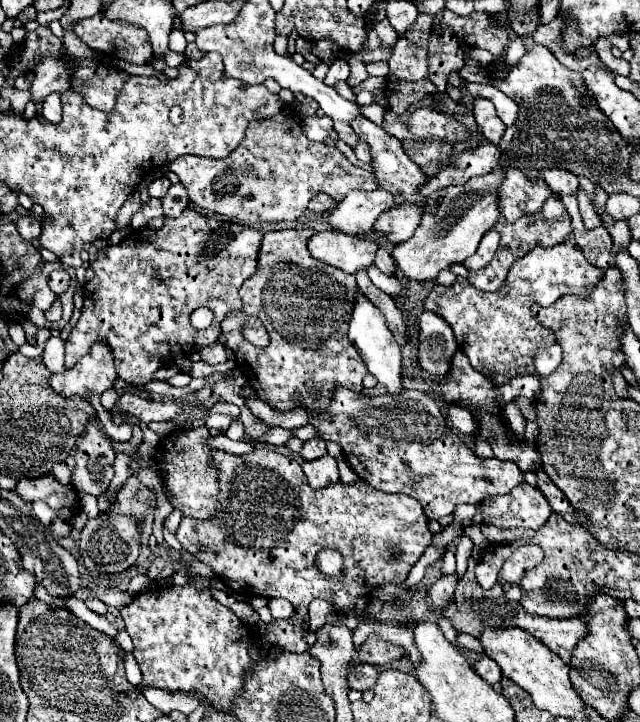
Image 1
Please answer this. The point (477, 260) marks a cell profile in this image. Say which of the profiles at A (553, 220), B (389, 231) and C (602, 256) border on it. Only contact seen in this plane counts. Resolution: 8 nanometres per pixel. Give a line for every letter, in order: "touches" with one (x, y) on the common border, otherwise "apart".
A: touches (493, 254)
B: apart
C: apart

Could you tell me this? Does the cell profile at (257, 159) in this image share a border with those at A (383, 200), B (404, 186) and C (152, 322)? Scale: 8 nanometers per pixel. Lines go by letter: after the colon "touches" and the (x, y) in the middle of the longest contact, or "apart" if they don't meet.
A: touches (356, 190)
B: touches (375, 179)
C: touches (240, 223)

